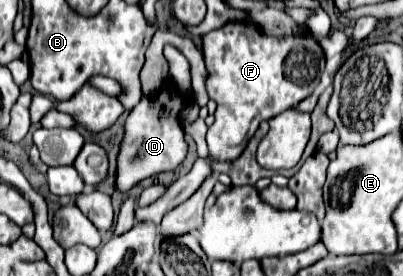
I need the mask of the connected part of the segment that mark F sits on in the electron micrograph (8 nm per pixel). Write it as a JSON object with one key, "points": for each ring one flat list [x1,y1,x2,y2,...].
{"points":[[228,23,202,35,202,53,208,69,206,91,208,97,218,103,216,121,208,127,206,135,210,153,208,157,198,159,188,175,176,179,156,203,138,207,136,221,154,221,158,225,168,211,192,197,192,193,196,193,196,189,214,173,212,163,240,157,262,121,268,121,310,97,320,83,324,65,322,49,312,37,278,41,252,23]]}

